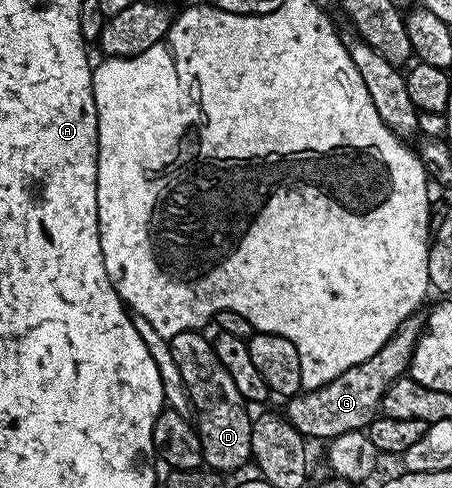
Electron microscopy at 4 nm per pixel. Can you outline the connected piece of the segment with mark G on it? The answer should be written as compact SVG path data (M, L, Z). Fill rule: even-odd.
M420 314L410 315L401 322L397 332L385 342L383 349L375 353L375 357L367 357L367 361L347 369L347 373L339 373L335 381L323 385L317 391L302 390L292 396L286 402L289 404L286 405L285 411L283 410L285 420L309 441L313 439L328 441L343 433L365 431L369 423L377 418L389 386L408 372L422 326L423 319Z

